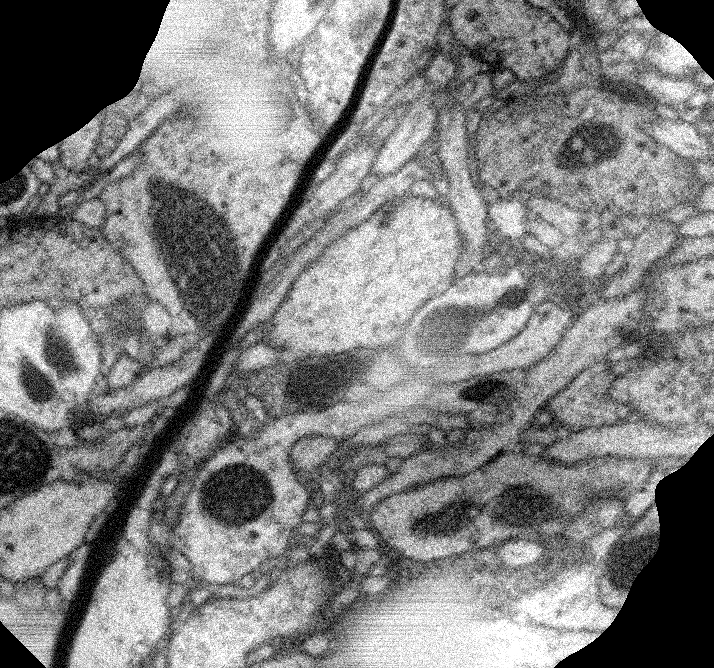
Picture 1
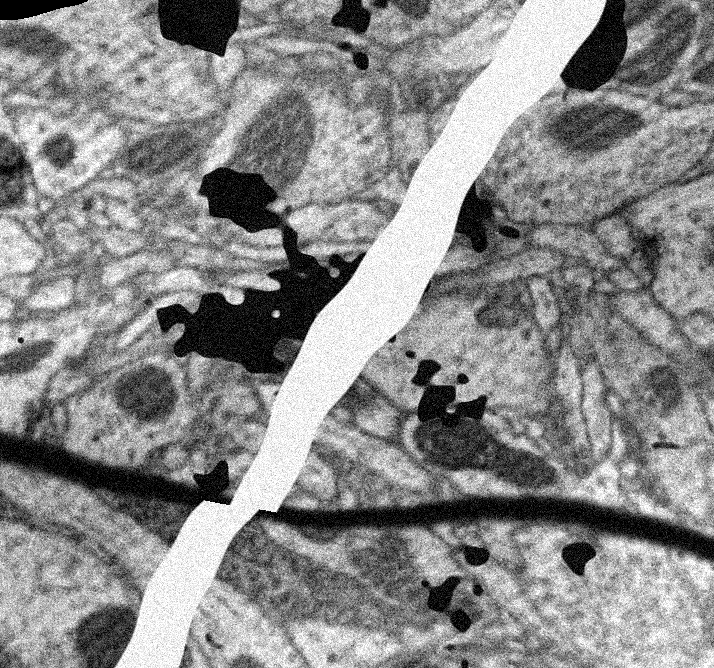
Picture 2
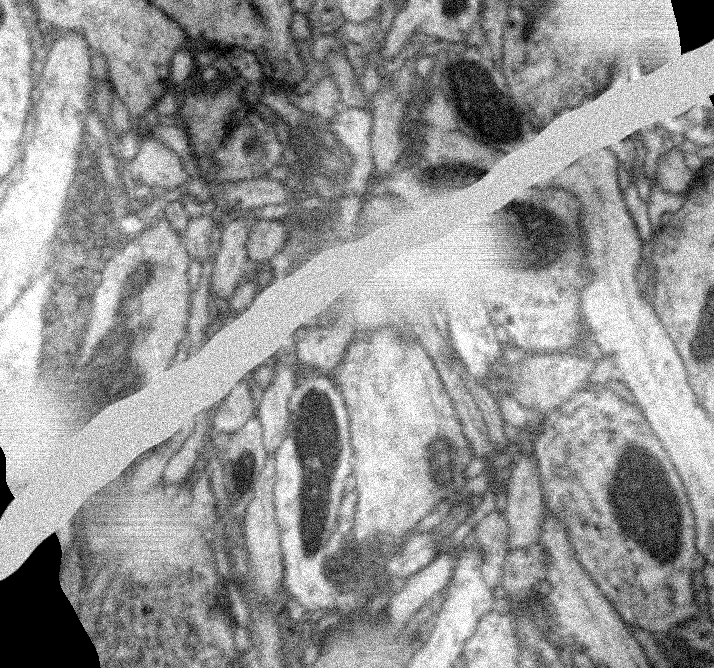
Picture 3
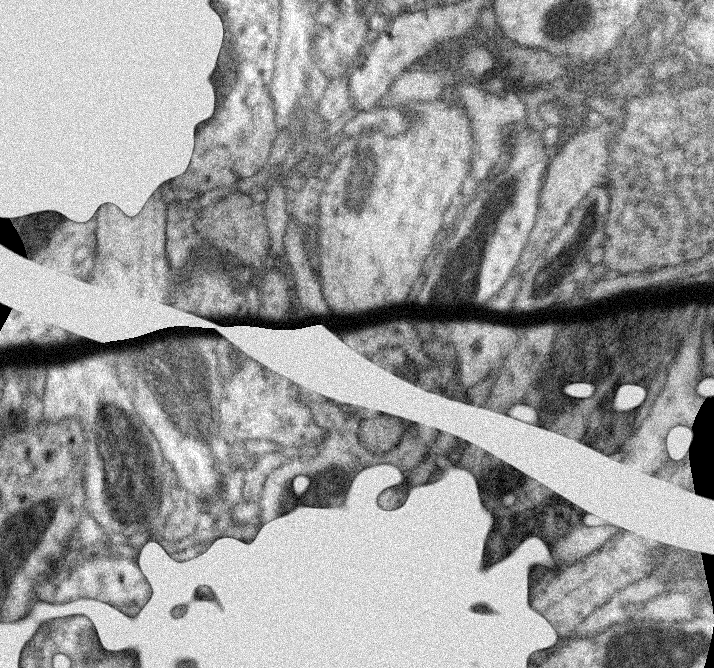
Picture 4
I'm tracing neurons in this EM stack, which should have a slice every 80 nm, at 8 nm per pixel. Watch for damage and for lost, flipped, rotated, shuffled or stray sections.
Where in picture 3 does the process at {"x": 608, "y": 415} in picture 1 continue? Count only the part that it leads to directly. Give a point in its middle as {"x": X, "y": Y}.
{"x": 200, "y": 512}

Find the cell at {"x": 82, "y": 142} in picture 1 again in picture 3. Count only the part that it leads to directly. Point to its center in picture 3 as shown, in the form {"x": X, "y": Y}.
{"x": 673, "y": 178}

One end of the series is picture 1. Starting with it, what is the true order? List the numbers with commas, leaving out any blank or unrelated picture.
1, 2, 3, 4

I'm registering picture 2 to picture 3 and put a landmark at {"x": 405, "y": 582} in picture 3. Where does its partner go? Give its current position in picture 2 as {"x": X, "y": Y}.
{"x": 609, "y": 374}

